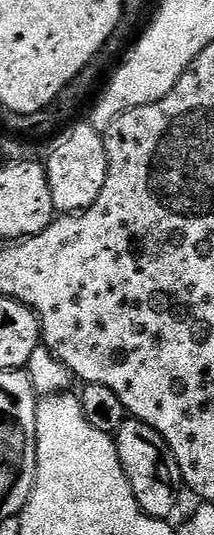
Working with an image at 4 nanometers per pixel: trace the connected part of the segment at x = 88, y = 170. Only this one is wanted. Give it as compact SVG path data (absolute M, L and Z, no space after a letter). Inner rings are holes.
M92 123L77 124L70 124L67 131L56 138L57 146L50 151L49 161L47 160L45 165L53 207L61 215L72 215L83 209L90 209L95 199L99 199L99 191L103 191L103 183L107 183L109 156L105 150L104 136Z

